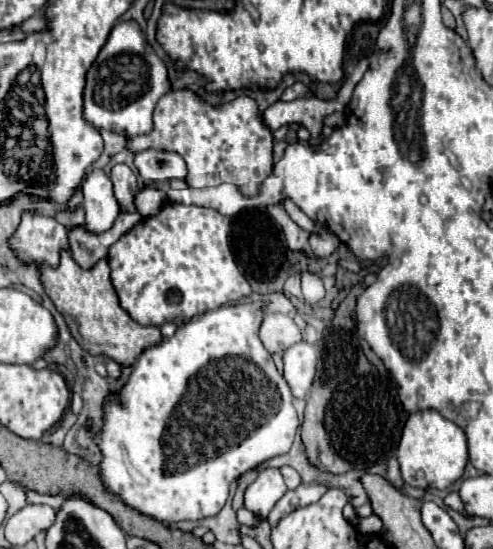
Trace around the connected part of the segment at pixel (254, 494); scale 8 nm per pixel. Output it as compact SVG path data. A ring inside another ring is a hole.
M265 469L257 475L257 479L245 491L245 509L257 513L259 517L267 517L273 505L285 495L287 485L279 469Z

